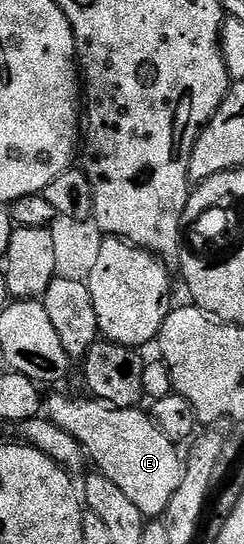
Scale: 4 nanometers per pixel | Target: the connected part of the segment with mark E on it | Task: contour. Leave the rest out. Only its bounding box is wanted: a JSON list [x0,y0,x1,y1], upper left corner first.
[44,396,184,519]

